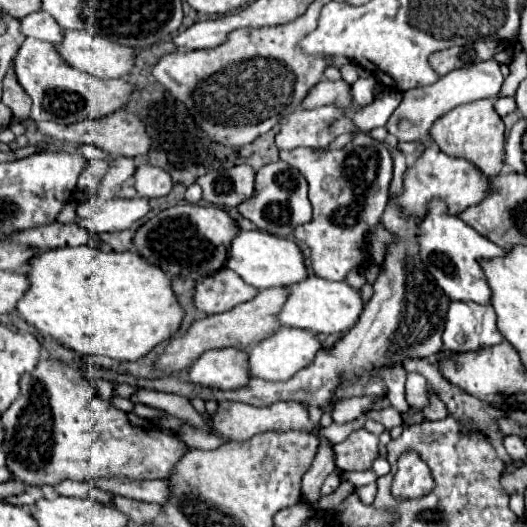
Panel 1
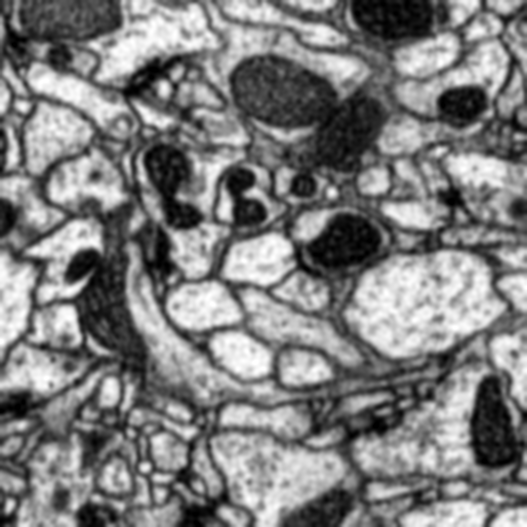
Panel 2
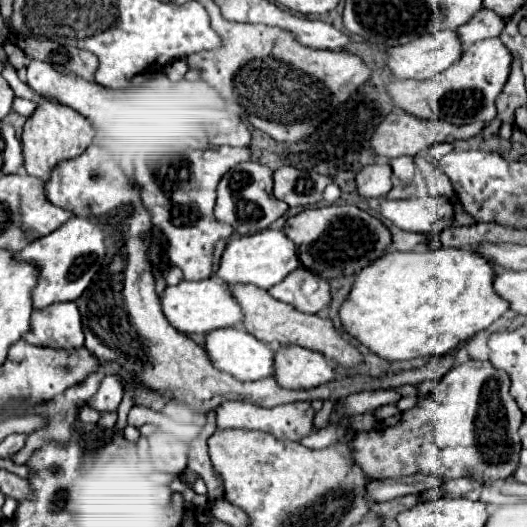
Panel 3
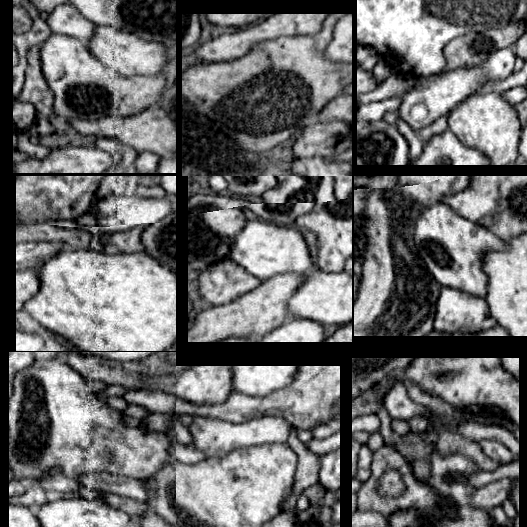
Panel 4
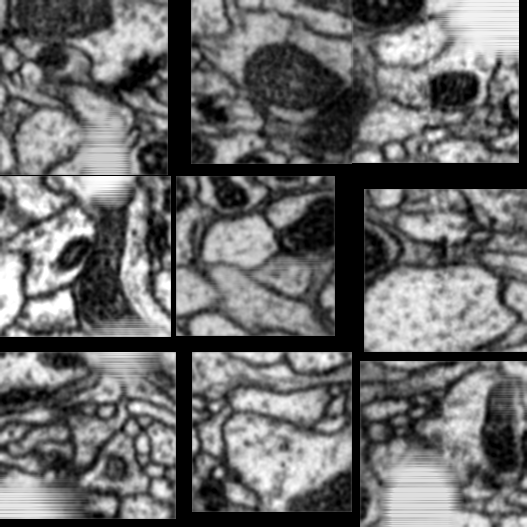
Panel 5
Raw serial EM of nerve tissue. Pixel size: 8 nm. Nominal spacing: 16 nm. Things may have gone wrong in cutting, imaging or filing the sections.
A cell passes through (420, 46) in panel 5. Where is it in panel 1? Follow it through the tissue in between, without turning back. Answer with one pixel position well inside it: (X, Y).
(88, 53)

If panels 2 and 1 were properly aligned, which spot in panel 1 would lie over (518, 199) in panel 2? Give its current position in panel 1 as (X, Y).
(8, 199)

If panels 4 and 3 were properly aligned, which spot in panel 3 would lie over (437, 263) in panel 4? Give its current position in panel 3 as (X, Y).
(80, 277)

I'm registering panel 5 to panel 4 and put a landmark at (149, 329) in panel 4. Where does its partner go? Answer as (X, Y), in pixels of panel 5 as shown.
(394, 340)

